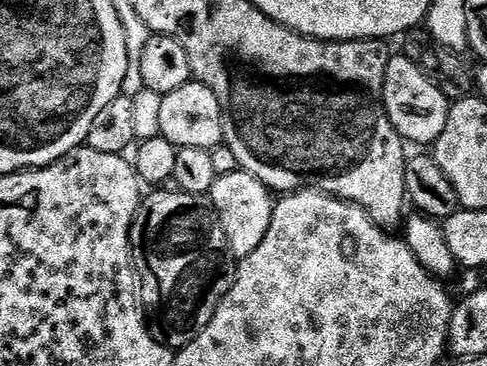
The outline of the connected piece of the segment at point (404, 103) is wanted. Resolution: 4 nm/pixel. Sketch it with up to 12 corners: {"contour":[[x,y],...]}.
{"contour":[[402,52],[386,59],[383,109],[419,148],[439,139],[449,98]]}

